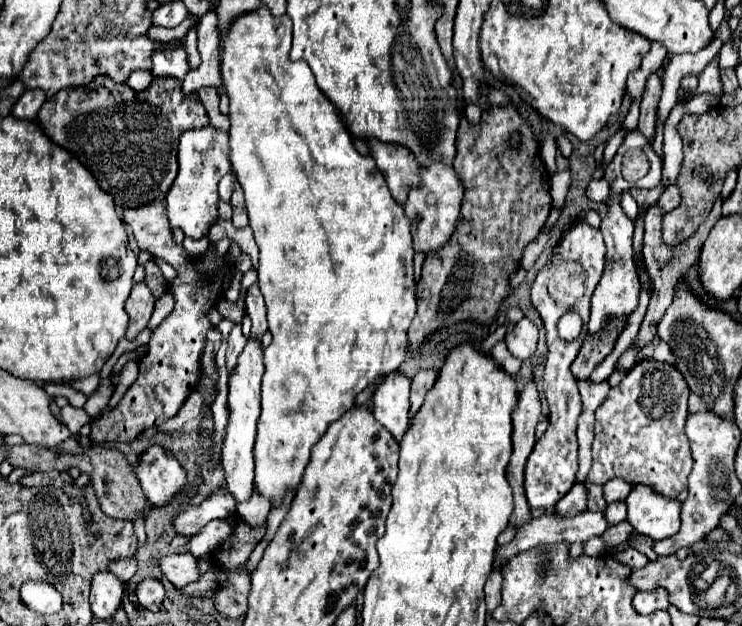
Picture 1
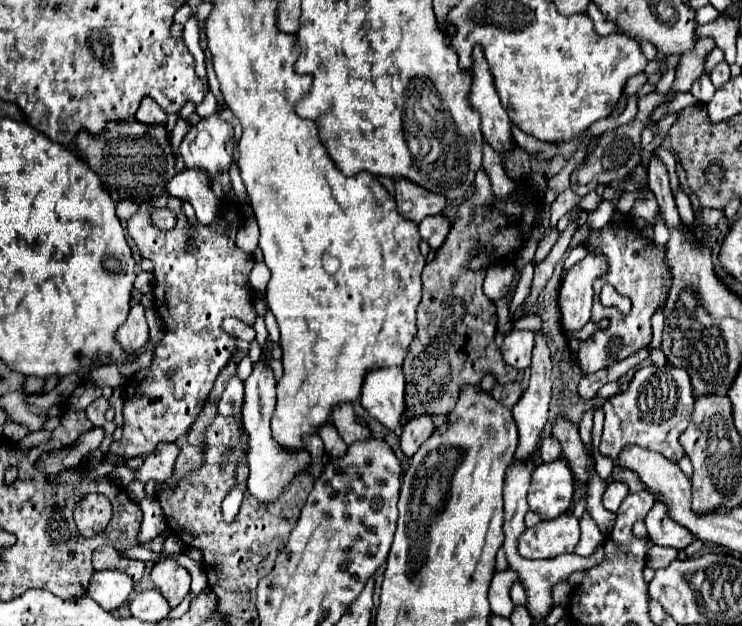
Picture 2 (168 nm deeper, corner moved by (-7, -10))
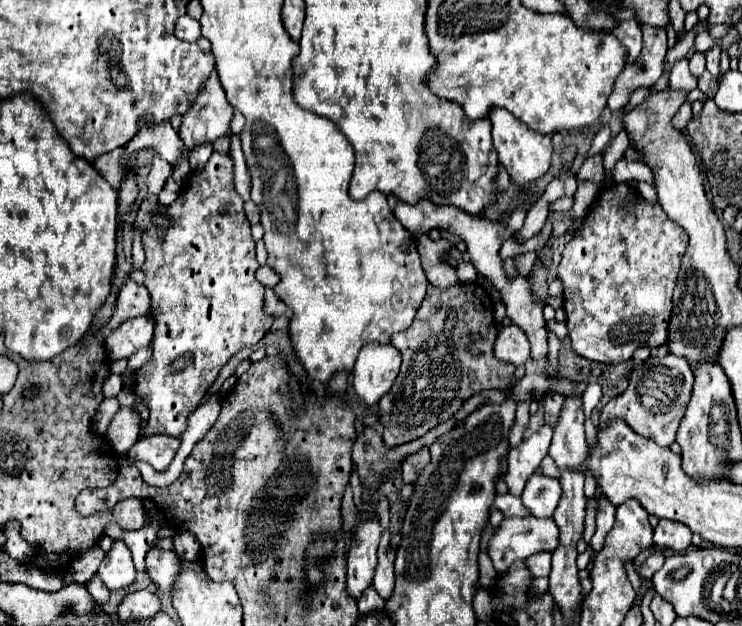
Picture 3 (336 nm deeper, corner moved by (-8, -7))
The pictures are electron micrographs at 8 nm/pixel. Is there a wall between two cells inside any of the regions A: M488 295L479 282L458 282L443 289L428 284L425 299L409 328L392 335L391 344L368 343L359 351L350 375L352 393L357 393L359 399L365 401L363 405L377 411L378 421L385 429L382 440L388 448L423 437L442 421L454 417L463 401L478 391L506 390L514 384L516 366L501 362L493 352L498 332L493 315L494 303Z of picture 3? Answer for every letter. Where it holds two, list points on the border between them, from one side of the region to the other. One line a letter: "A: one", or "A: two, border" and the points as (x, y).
A: two, border (391, 343), (401, 355), (400, 367), (391, 389), (380, 400), (376, 410)

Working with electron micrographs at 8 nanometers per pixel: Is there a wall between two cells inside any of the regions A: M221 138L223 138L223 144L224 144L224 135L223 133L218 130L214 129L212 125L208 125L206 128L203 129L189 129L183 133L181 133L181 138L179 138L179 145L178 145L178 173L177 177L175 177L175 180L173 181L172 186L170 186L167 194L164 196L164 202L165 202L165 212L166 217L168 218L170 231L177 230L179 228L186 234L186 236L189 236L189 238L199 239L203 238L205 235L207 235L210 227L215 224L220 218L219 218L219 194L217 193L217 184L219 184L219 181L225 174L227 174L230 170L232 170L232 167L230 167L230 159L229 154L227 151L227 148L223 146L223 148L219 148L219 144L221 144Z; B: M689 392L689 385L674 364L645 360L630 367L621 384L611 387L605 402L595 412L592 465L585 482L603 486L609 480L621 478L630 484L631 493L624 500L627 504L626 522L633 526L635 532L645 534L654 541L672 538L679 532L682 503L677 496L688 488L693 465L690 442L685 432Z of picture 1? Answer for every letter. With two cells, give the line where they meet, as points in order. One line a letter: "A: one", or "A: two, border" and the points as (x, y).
A: one
B: two, border (632, 487), (635, 484), (643, 484), (662, 495), (676, 498)

